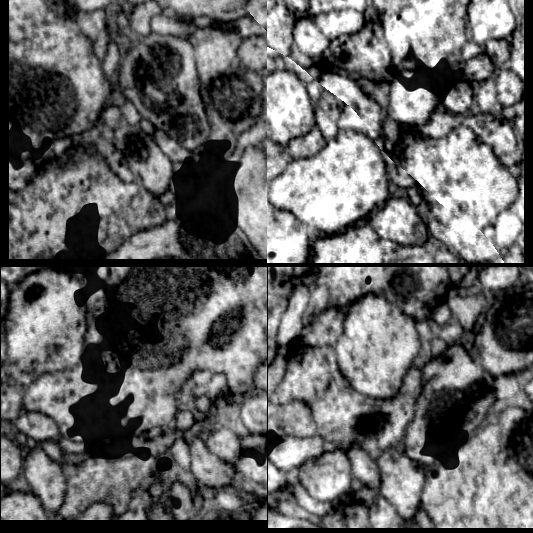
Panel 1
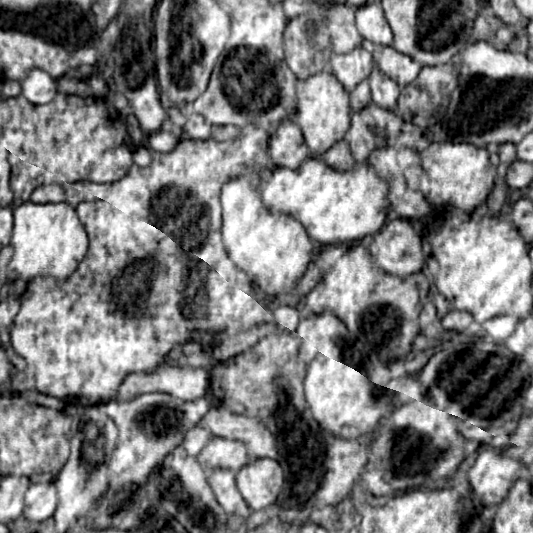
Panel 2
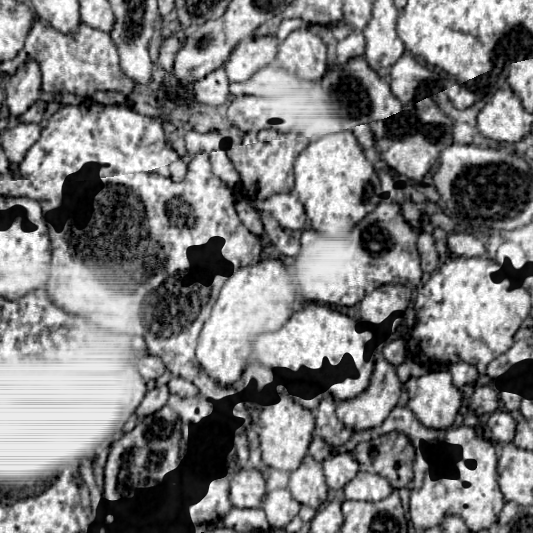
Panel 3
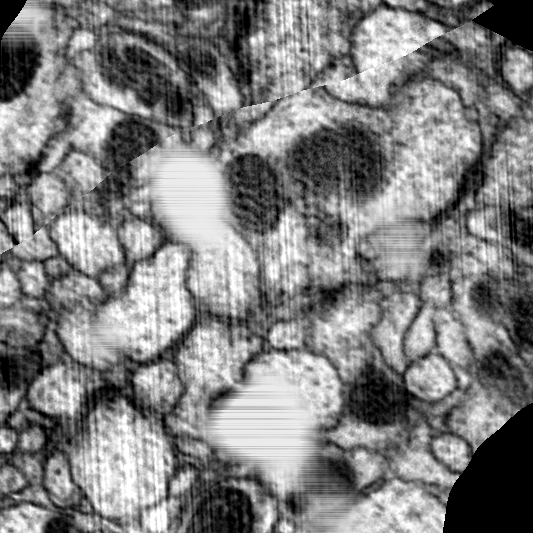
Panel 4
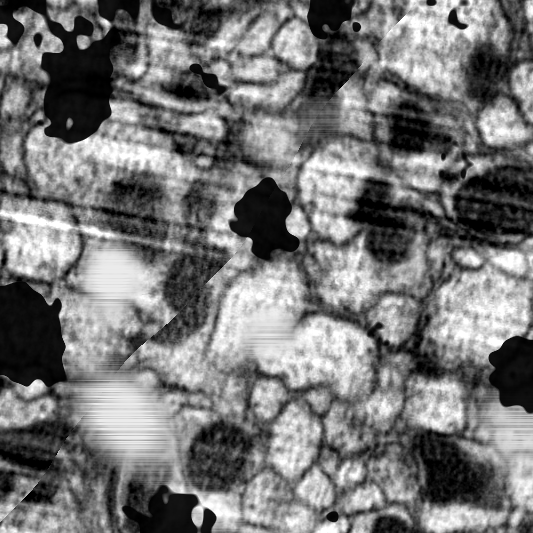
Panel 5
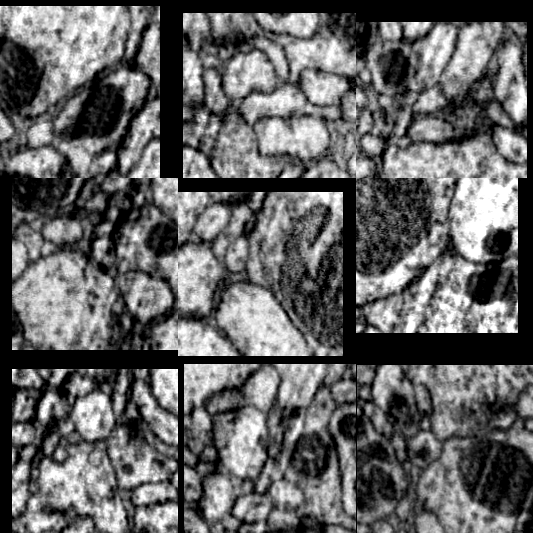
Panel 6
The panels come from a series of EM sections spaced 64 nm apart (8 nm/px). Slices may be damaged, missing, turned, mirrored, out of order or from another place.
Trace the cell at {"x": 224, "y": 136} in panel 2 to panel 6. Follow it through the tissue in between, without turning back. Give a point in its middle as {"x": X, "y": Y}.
{"x": 346, "y": 391}

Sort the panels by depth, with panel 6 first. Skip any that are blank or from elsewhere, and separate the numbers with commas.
6, 1, 3, 4, 5, 2

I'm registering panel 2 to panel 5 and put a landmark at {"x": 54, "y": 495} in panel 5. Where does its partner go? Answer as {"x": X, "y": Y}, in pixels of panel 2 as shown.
{"x": 96, "y": 12}

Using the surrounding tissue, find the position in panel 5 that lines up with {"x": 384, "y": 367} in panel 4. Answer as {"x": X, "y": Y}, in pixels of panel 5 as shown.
{"x": 306, "y": 91}

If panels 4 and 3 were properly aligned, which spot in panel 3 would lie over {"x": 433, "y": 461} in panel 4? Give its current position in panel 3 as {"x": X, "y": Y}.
{"x": 376, "y": 18}

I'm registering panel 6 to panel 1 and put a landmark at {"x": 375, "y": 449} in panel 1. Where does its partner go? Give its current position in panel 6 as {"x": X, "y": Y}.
{"x": 197, "y": 94}

